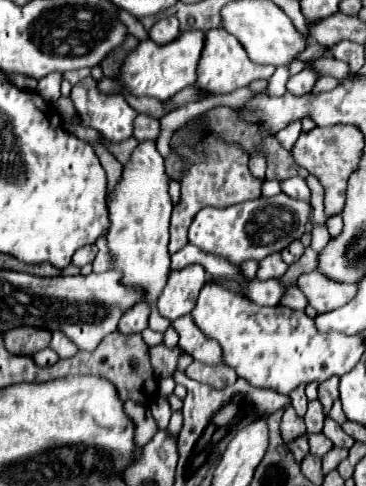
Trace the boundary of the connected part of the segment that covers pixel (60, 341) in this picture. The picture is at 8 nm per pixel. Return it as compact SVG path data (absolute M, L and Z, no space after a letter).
M59 331L57 333L53 333L53 339L51 339L51 345L49 345L57 355L59 355L59 359L69 359L69 357L73 357L79 349L75 347L75 343L71 343L65 335L61 335Z

